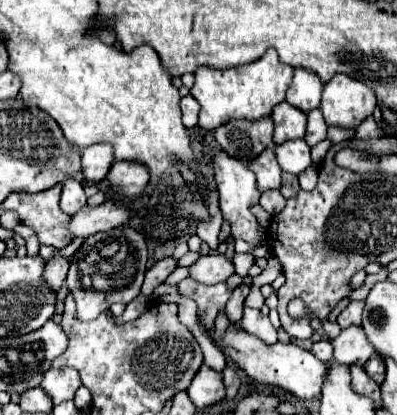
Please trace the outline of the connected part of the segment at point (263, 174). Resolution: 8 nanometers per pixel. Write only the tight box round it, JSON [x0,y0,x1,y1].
[249,146,281,192]

